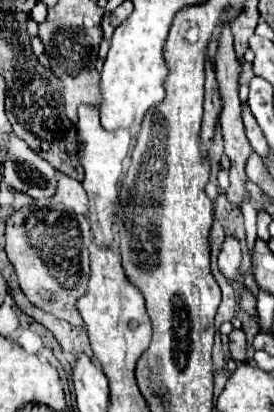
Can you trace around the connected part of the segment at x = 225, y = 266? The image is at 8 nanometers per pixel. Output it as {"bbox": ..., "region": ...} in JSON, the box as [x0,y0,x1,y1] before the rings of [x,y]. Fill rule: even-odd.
{"bbox":[218,236,244,282],"region":[[[228,236],[228,238],[224,240],[222,252],[220,252],[220,256],[218,256],[218,268],[220,268],[220,272],[222,272],[228,280],[244,282],[244,280],[242,280],[242,274],[240,274],[240,262],[242,262],[240,244],[238,244],[236,238]]]}

